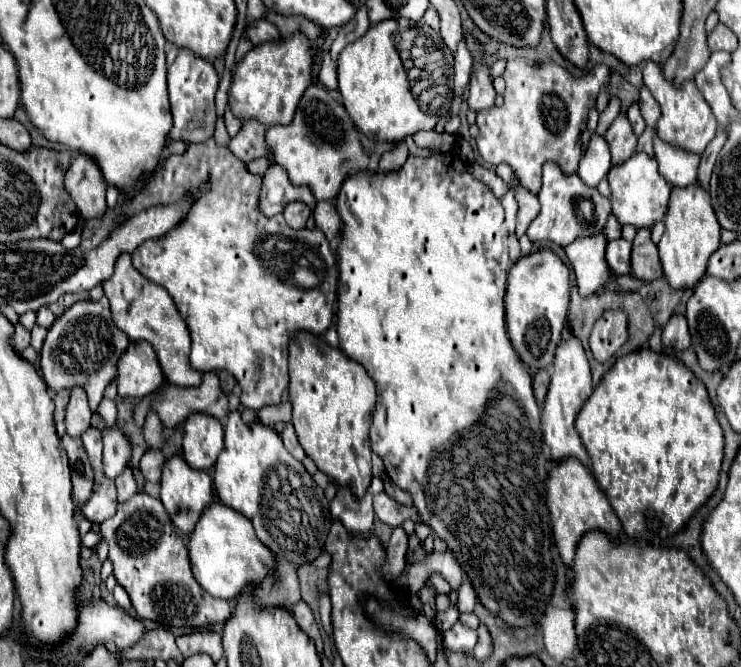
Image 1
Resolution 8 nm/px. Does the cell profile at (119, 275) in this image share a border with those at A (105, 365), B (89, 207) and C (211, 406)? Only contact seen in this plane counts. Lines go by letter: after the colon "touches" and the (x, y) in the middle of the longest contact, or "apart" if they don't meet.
A: touches (114, 321)
B: apart
C: touches (187, 386)

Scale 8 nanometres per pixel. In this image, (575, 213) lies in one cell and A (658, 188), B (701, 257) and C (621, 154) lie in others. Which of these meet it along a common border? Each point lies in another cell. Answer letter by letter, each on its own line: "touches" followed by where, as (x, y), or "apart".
A: touches (610, 204)
B: apart
C: apart

